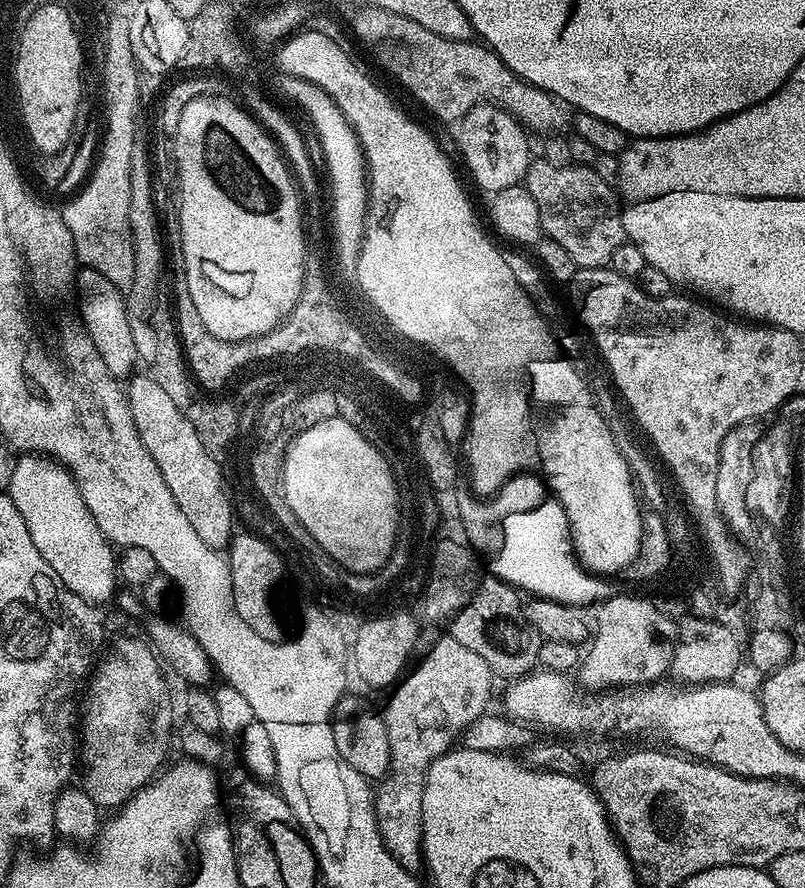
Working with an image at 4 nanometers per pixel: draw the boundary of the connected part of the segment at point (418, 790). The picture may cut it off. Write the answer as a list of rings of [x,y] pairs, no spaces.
[[[441,634],[429,646],[428,653],[420,661],[418,660],[411,665],[407,675],[391,689],[392,697],[388,700],[388,709],[382,712],[384,725],[388,727],[392,767],[389,768],[387,776],[383,777],[382,783],[379,785],[381,788],[378,788],[379,796],[376,800],[380,837],[384,839],[384,845],[392,853],[392,857],[403,868],[409,870],[416,870],[416,867],[421,867],[422,864],[422,841],[424,839],[422,794],[428,767],[440,756],[453,751],[454,745],[463,737],[464,731],[478,717],[485,715],[487,708],[484,707],[487,706],[488,699],[492,696],[492,680],[494,681],[494,674],[490,670],[490,666],[486,666],[486,662],[482,662],[481,656],[474,654],[474,650],[462,646],[462,642],[458,642],[447,634]]]

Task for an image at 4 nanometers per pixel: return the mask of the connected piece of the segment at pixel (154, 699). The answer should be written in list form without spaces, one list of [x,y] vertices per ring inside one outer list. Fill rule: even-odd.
[[[141,640],[117,642],[100,673],[99,668],[95,673],[88,713],[82,716],[82,787],[101,810],[119,809],[139,788],[151,784],[165,767],[168,743],[174,740],[172,696],[164,681],[165,669],[157,653]]]

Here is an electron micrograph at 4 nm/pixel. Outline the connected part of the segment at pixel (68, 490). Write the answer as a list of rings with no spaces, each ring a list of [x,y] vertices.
[[[43,454],[21,455],[6,495],[18,506],[18,514],[22,514],[22,522],[26,522],[26,530],[34,540],[34,548],[42,554],[50,570],[54,570],[78,598],[104,606],[118,585],[118,556],[112,553],[113,545],[102,534],[98,522],[94,522],[94,514],[90,514],[71,472],[59,460]]]

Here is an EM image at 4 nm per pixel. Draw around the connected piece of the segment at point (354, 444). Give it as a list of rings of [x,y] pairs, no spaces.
[[[337,414],[298,433],[290,446],[285,501],[322,551],[349,573],[373,573],[387,562],[400,519],[396,491],[396,479],[384,456]]]

